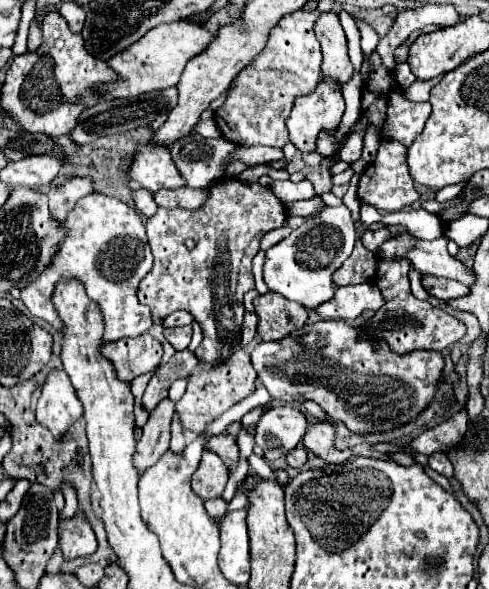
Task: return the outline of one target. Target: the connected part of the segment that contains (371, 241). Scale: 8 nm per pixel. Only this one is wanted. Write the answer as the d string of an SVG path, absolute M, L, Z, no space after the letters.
M384 227L384 229L378 229L378 231L366 231L366 233L362 235L362 243L364 243L364 247L366 247L368 251L376 253L378 247L380 247L386 239L390 239L390 237L392 237L390 231Z

